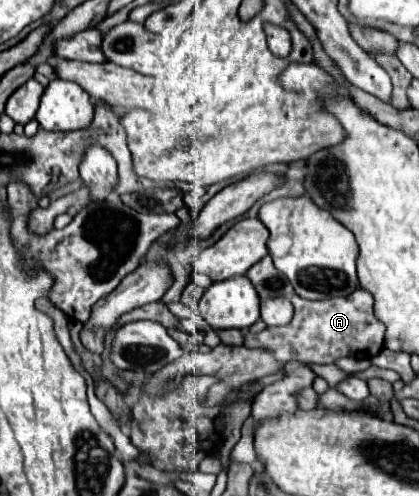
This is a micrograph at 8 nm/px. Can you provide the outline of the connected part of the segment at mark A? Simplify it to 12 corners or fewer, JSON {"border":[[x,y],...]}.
{"border":[[292,297],[288,325],[244,333],[286,363],[372,359],[384,349],[374,299]]}

